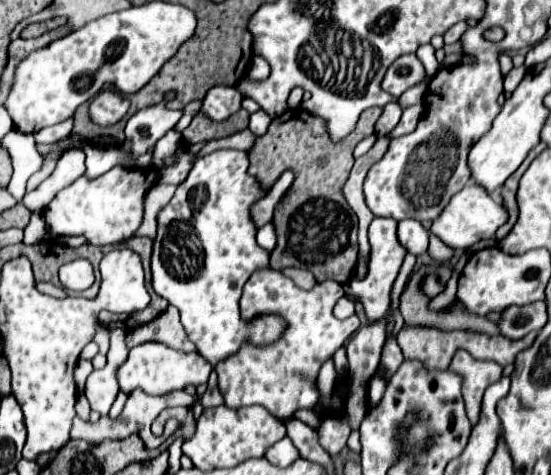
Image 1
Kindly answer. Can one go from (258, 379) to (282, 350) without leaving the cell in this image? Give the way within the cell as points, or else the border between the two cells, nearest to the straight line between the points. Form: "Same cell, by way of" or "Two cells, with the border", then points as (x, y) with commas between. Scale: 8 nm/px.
Same cell, by way of (280, 373)

